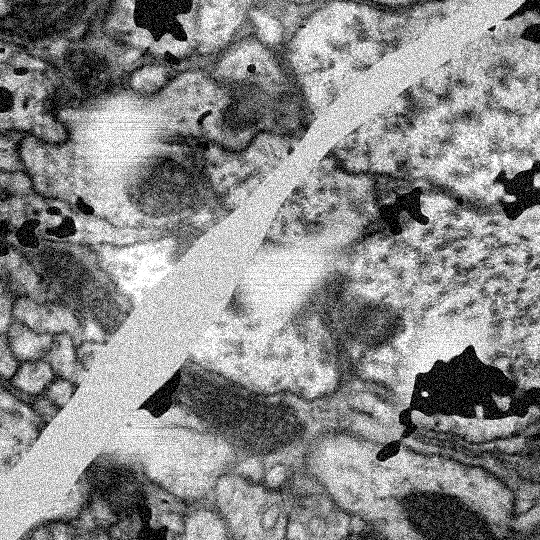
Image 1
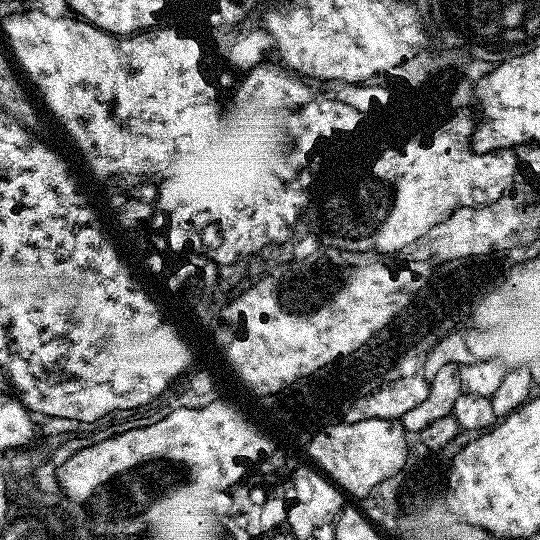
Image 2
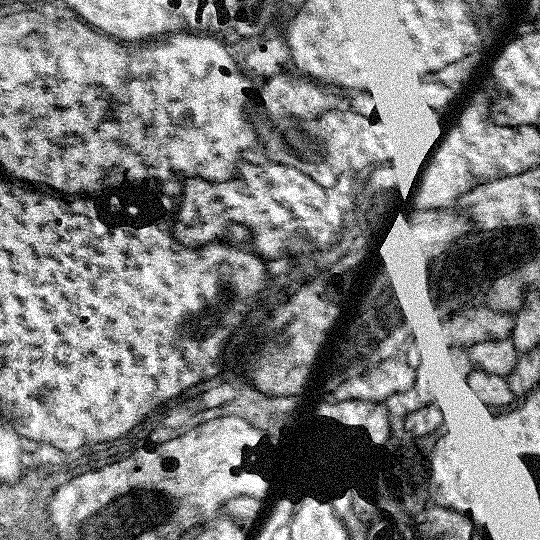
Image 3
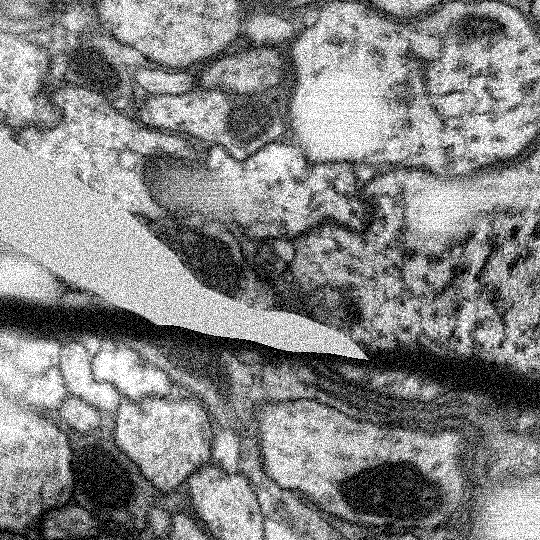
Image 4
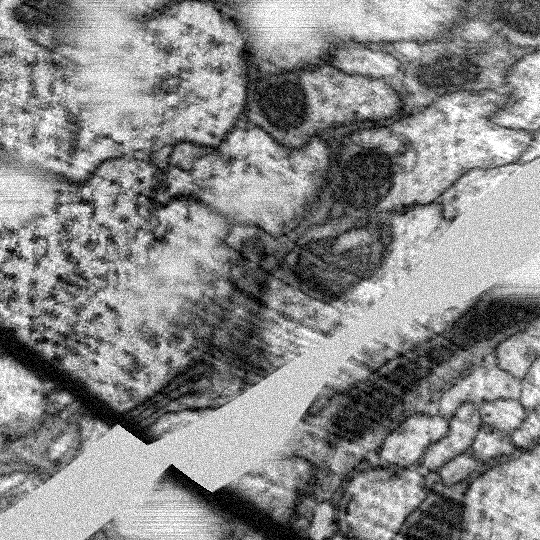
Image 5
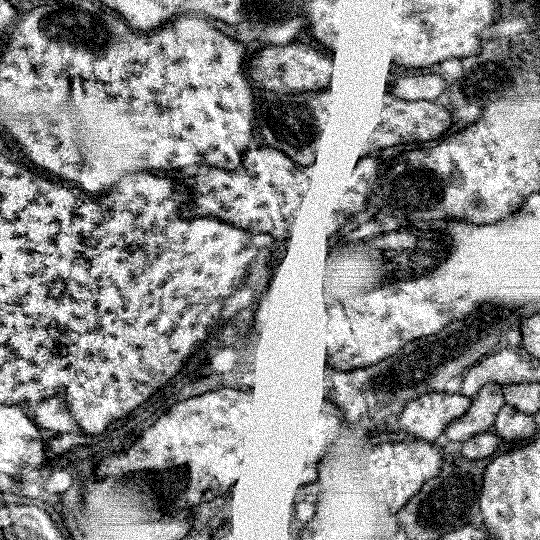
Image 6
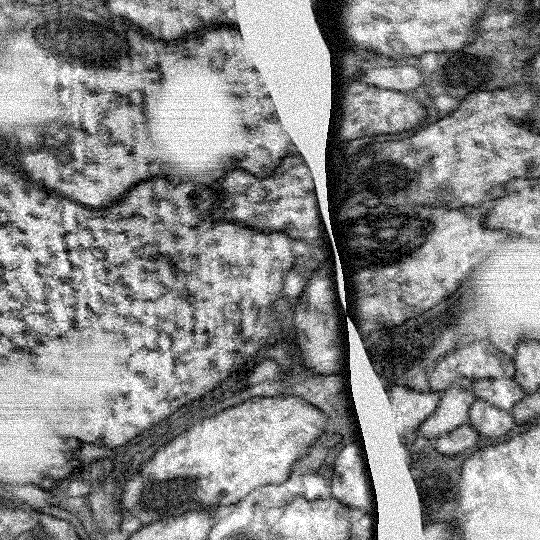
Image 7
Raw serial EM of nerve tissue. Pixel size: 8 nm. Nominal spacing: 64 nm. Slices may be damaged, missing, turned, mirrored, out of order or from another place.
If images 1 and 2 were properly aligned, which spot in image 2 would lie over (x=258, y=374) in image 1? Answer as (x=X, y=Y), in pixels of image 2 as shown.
(x=278, y=372)

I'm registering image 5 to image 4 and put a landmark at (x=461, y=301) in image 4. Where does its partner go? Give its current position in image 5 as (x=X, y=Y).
(x=50, y=270)

